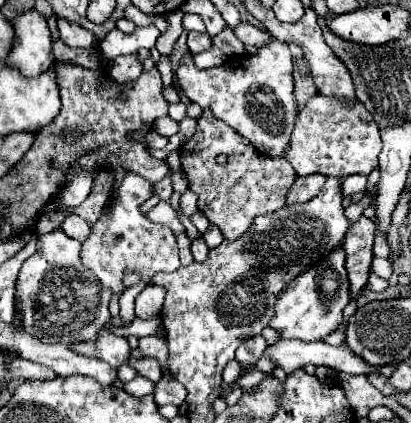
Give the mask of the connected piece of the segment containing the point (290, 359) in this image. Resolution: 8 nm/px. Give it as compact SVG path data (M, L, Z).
M286 339L286 341L278 341L274 345L268 345L264 355L272 357L272 361L278 367L282 367L286 373L306 367L308 363L332 367L332 369L338 369L344 373L374 371L374 367L370 367L366 361L362 361L362 357L354 355L346 345L332 347L322 341L304 343L304 341L296 341L296 339Z

